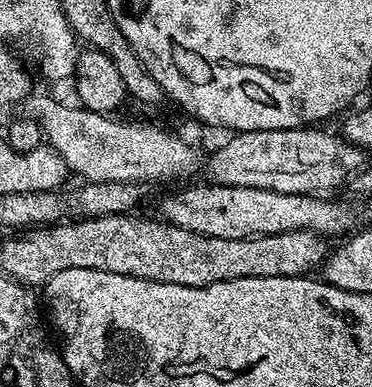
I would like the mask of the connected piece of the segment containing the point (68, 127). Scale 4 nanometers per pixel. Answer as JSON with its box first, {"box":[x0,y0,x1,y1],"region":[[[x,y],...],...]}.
{"box":[25,93,200,185],"region":[[[32,93],[25,100],[26,114],[34,119],[40,127],[46,142],[65,161],[68,172],[80,175],[80,180],[89,183],[142,183],[150,185],[158,179],[183,179],[195,170],[200,170],[199,155],[179,135],[166,131],[163,127],[150,127],[147,123],[122,123],[110,114],[99,115],[88,111],[82,105],[70,107],[67,103],[58,103],[51,95]]]}

